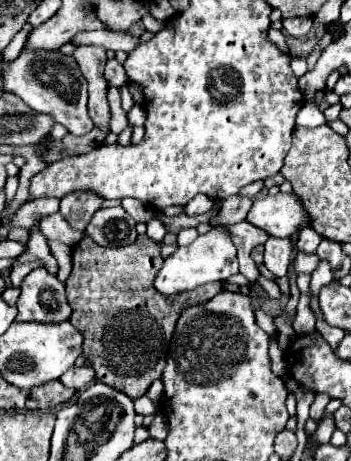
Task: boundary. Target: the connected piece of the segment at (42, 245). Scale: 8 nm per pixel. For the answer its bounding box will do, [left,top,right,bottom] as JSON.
[17,222,59,274]

